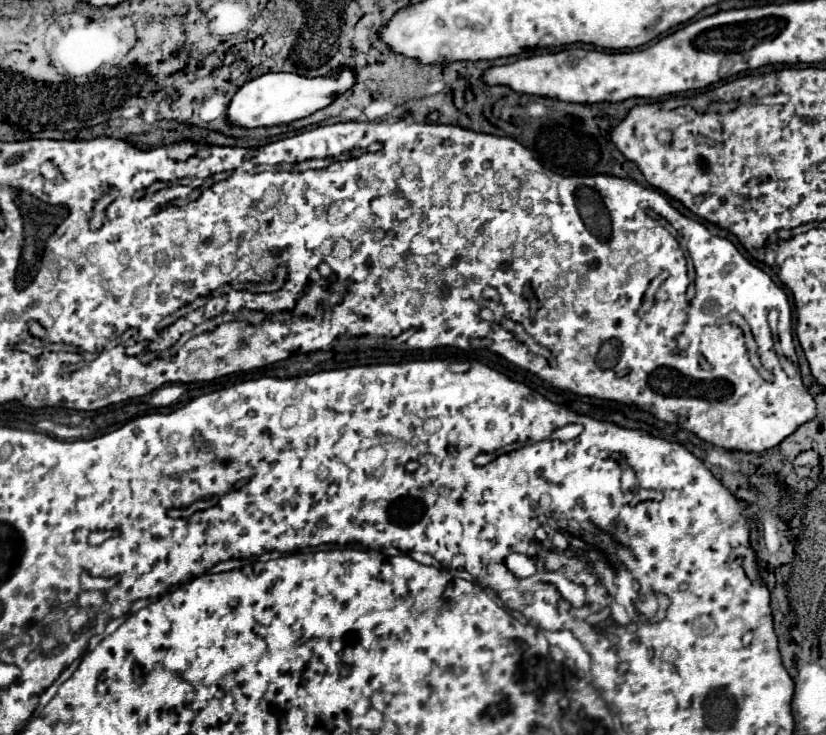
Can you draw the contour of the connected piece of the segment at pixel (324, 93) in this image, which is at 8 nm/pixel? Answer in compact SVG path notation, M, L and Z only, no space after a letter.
M342 68L336 76L326 78L304 78L298 74L264 74L250 82L246 82L230 100L226 120L230 126L240 128L270 128L280 124L290 124L294 120L306 118L320 108L326 108L338 94L346 92L354 84L354 72L350 68Z

